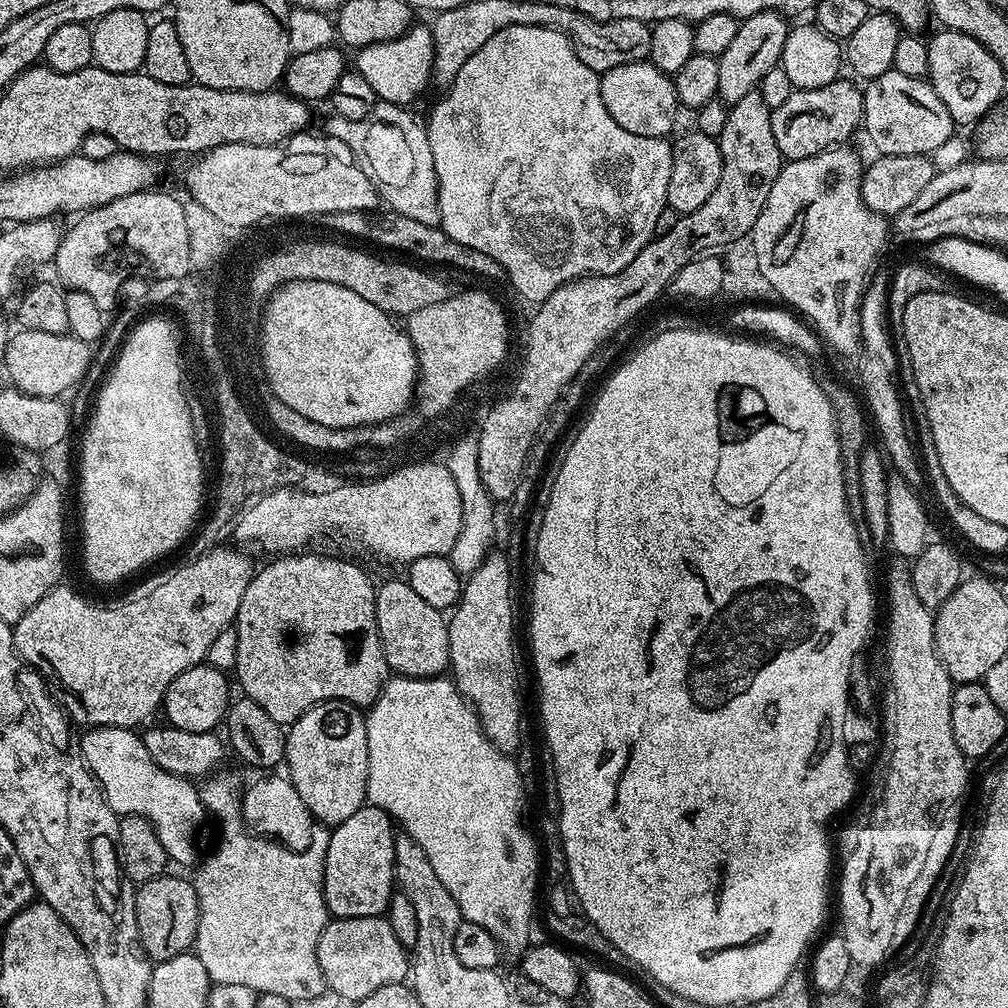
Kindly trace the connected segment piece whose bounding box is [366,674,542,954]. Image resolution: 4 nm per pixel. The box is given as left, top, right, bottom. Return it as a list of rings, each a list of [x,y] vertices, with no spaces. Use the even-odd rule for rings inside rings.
[[[393,675],[385,684],[380,696],[367,709],[366,734],[368,735],[368,796],[371,803],[383,806],[393,821],[410,837],[418,846],[422,846],[426,858],[430,858],[430,866],[434,866],[434,874],[450,890],[450,898],[458,902],[461,917],[470,922],[478,922],[499,942],[505,953],[516,952],[520,954],[529,947],[532,936],[532,911],[538,908],[538,885],[542,880],[542,852],[538,847],[535,835],[524,836],[524,828],[520,828],[520,779],[516,780],[516,768],[508,764],[504,756],[497,756],[495,746],[488,740],[484,727],[476,716],[471,704],[464,699],[464,695],[457,690],[455,683],[447,675],[427,676],[414,678],[413,676]]]

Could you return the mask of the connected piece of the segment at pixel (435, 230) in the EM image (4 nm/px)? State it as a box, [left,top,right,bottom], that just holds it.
[322,210,504,280]

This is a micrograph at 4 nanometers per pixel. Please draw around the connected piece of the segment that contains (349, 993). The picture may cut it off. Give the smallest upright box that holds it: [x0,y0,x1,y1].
[318,916,410,1002]

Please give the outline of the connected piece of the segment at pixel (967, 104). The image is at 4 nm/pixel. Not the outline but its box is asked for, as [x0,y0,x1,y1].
[926,30,1006,125]

